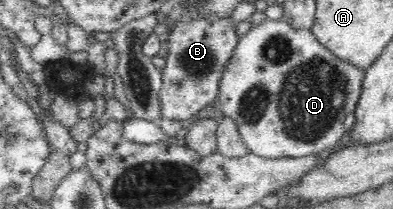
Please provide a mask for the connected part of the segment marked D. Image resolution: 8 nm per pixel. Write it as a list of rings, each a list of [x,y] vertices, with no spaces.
[[[265,19],[259,24],[253,25],[251,29],[240,38],[234,56],[230,60],[230,66],[223,76],[221,83],[221,93],[218,101],[220,101],[221,111],[225,116],[234,118],[237,123],[238,130],[244,145],[249,154],[256,157],[266,159],[282,159],[282,158],[305,158],[311,155],[317,155],[325,150],[335,150],[336,148],[345,147],[350,138],[350,130],[346,129],[346,118],[348,114],[356,116],[358,104],[361,102],[361,94],[363,90],[363,81],[365,80],[367,70],[364,67],[358,67],[354,63],[348,62],[346,59],[341,59],[334,51],[328,49],[324,44],[318,41],[318,37],[312,33],[312,29],[298,29],[290,25],[286,19]]]

